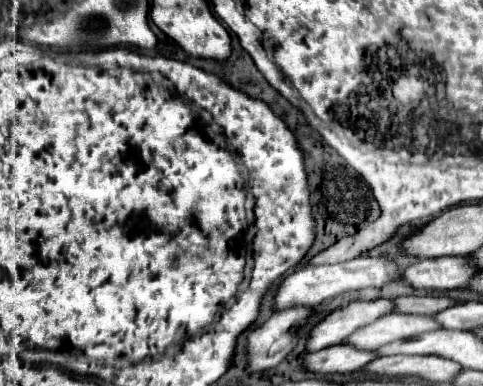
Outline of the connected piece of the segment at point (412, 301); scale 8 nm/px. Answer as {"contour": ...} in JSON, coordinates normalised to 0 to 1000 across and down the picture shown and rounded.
{"contour":[[[828,767],[816,777],[818,811],[841,813],[903,813],[903,808],[915,808],[932,793],[940,793],[944,782],[932,777],[928,769],[901,769],[901,767]]]}

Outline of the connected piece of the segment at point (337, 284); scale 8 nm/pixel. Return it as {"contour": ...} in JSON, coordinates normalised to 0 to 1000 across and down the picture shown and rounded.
{"contour":[[[749,663],[749,668],[733,668],[720,679],[704,679],[704,684],[683,684],[683,689],[634,689],[634,694],[621,694],[621,699],[596,710],[580,731],[580,741],[567,762],[563,793],[567,793],[567,808],[609,798],[609,793],[658,793],[667,777],[708,762],[716,751],[741,751],[741,746],[762,746],[762,741],[787,746],[807,725],[820,731],[824,699],[828,694],[820,694],[799,668],[766,668],[766,663]]]}

